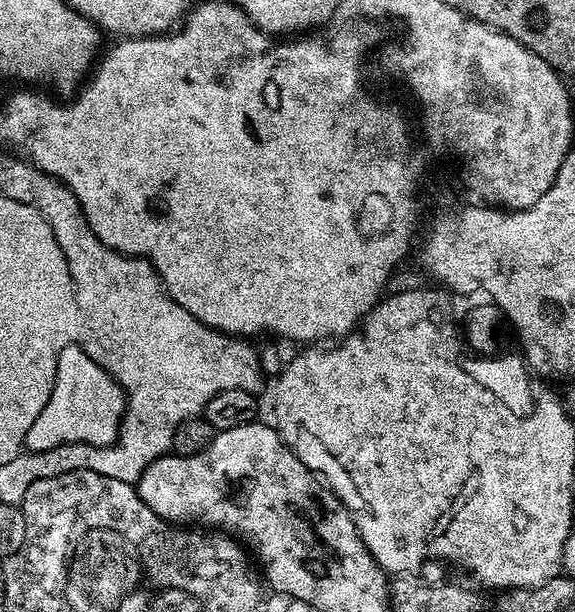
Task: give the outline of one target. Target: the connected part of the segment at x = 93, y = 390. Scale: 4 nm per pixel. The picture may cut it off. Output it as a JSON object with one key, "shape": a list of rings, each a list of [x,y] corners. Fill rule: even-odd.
{"shape":[[[80,348],[67,350],[61,356],[56,384],[49,407],[25,438],[25,447],[29,451],[49,451],[65,443],[112,446],[125,417],[125,390]]]}

